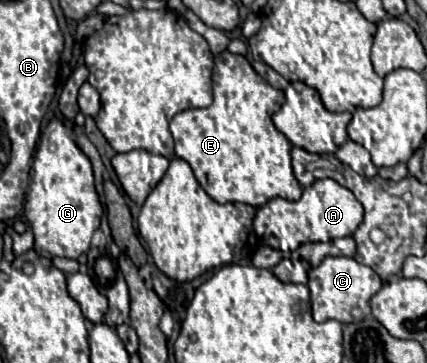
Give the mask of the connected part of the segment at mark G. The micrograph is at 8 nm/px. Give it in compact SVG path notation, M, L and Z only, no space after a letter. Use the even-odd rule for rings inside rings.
M52 119L40 135L34 163L32 163L32 179L30 179L30 187L26 193L24 211L26 211L28 225L34 233L34 251L38 255L44 255L46 259L52 259L52 257L78 259L82 253L88 253L92 235L100 227L100 219L102 219L104 211L102 211L100 199L94 189L90 159L78 149L78 145L72 141L68 129L64 127L64 123L60 119Z

